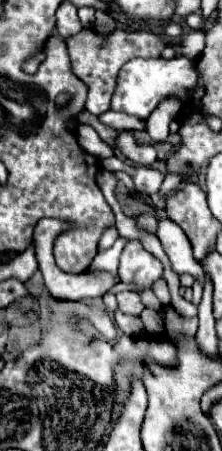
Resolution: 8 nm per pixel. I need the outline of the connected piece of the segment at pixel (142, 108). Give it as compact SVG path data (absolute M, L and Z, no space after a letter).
M175 56L171 60L133 58L119 72L117 88L115 88L115 94L111 100L111 108L127 112L131 116L139 116L145 120L159 106L159 102L163 102L165 98L179 98L183 104L187 98L191 100L193 90L197 88L197 82L199 82L197 60L191 60L187 56Z

